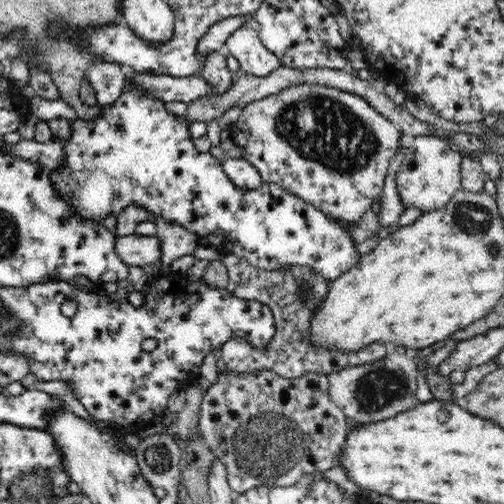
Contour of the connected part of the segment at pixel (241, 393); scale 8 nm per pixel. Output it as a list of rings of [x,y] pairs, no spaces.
[[[270,369],[254,373],[218,371],[218,380],[204,394],[199,431],[216,458],[226,465],[227,479],[235,495],[259,486],[292,486],[304,474],[339,466],[338,456],[350,431],[348,419],[331,402],[327,376],[306,372],[297,378],[282,377]]]

